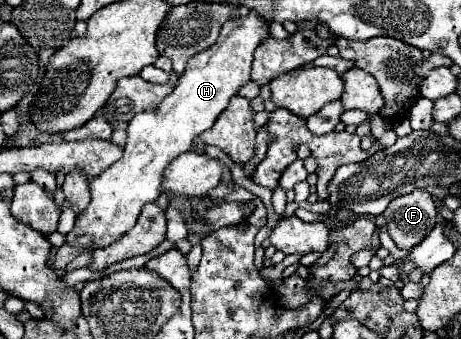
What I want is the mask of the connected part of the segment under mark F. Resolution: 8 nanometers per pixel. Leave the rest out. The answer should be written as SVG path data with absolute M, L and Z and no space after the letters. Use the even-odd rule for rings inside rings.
M416 189L396 197L384 211L386 227L400 249L416 247L436 225L436 203L430 193Z

